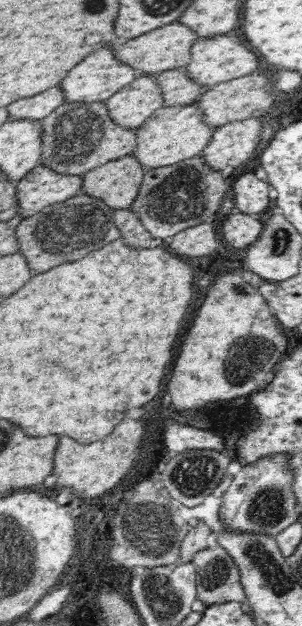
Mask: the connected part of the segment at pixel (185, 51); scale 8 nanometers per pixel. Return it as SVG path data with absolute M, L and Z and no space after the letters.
M179 19L148 31L146 34L128 39L126 43L118 46L118 56L135 66L140 74L159 75L162 71L189 65L194 56L194 45L199 38L199 32L194 27L187 26L185 22Z

